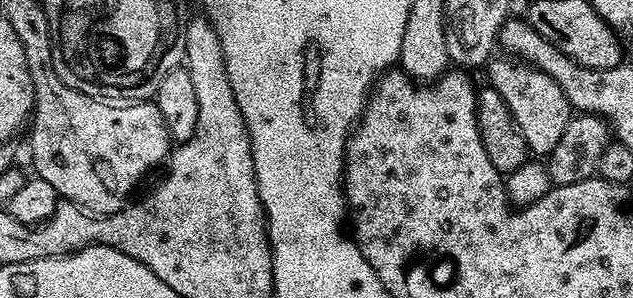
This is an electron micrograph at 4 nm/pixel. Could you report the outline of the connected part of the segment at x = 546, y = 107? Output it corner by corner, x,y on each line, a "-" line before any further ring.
512,56
494,57
488,63
488,85
493,86
503,96
523,140
527,144
530,155
548,156
559,144
559,136
563,136
563,128
567,128
571,117
571,107
563,88
551,80
538,66

